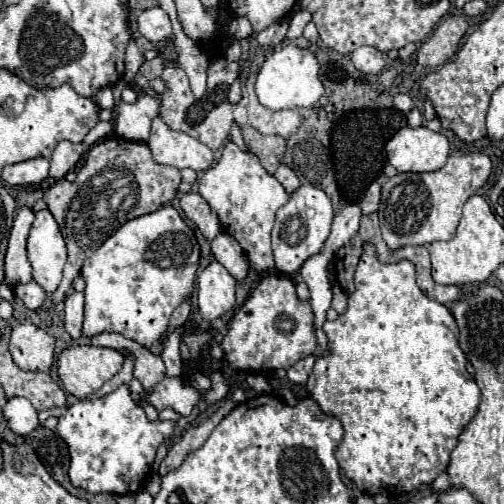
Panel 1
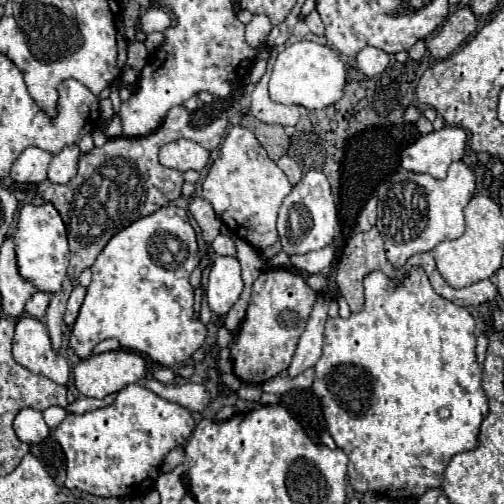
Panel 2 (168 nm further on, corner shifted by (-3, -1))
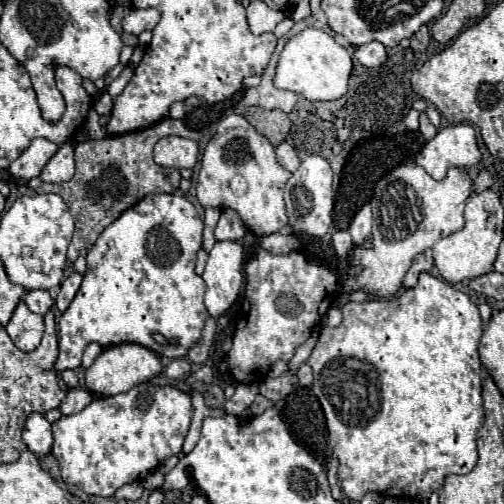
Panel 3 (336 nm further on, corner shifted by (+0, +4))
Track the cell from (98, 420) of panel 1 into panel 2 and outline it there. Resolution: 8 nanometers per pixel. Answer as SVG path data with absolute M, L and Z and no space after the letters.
M130 384L116 394L116 400L110 406L98 408L98 410L92 410L86 414L68 414L54 430L54 436L66 456L68 478L64 484L70 490L78 488L82 492L102 496L102 498L110 498L110 496L144 498L154 488L154 482L160 474L160 466L162 466L166 454L176 446L184 446L188 442L194 426L196 426L196 422L188 408L160 398L146 386Z

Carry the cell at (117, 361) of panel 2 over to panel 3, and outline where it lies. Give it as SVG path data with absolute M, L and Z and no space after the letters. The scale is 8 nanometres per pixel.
M121 343L121 345L103 349L103 353L85 371L85 385L91 393L97 393L97 395L117 395L117 393L129 391L137 383L143 383L155 377L159 371L161 371L161 361L151 349L145 349L135 343Z

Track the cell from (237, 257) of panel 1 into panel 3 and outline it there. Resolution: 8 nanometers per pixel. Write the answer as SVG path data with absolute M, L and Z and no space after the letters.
M225 209L215 227L215 239L217 241L241 241L245 237L245 233L247 233L247 229L241 223L241 219L237 217L237 213L233 213L231 209Z

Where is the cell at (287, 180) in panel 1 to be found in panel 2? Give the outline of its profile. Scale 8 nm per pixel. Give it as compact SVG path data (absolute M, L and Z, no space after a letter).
M282 156L282 158L278 160L278 166L280 166L282 172L288 176L290 184L298 184L298 182L300 182L302 170L300 170L300 166L298 166L290 156Z

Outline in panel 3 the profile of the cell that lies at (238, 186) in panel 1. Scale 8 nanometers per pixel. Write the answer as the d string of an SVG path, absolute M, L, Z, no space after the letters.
M233 113L219 123L217 133L205 147L197 179L197 199L205 209L233 209L253 235L263 237L287 225L283 189L289 177L291 173L277 163L275 149L269 141L261 137L245 117Z

